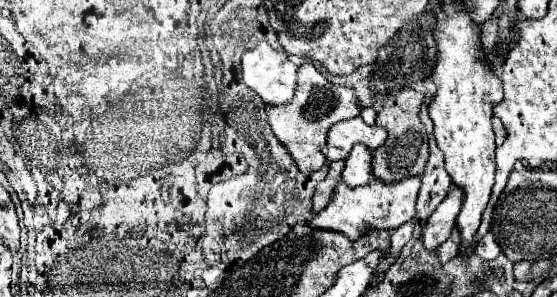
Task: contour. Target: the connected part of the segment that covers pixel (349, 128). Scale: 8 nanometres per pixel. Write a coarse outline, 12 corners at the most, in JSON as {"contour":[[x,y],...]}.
{"contour":[[361,117],[333,125],[323,155],[343,161],[361,143],[377,149],[387,133]]}

